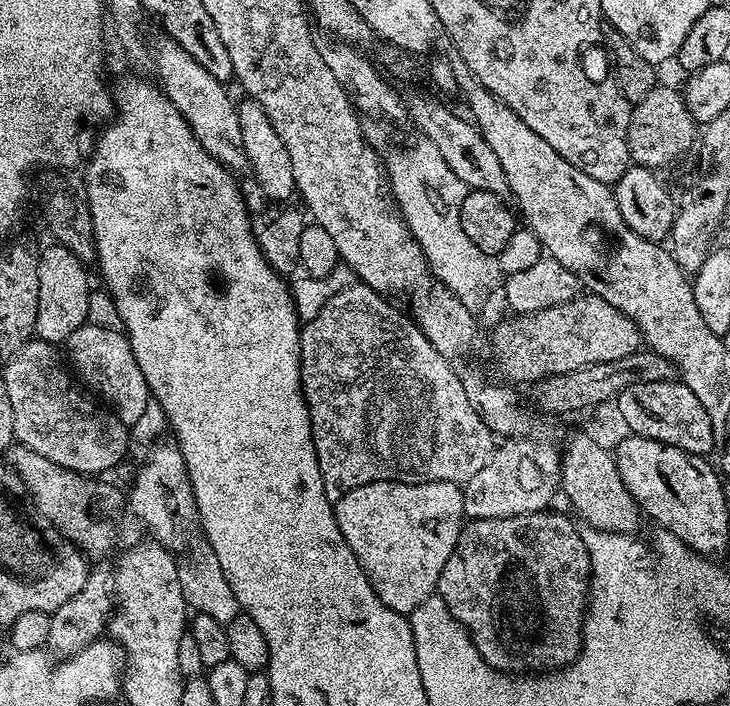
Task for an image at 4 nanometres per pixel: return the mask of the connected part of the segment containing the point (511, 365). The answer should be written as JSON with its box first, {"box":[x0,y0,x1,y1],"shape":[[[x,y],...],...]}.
{"box":[492,294,642,386],"shape":[[[591,294],[512,319],[516,320],[504,320],[493,330],[492,356],[497,370],[505,376],[501,377],[516,386],[528,386],[533,380],[581,370],[594,363],[617,361],[642,348],[639,326],[622,310]]]}

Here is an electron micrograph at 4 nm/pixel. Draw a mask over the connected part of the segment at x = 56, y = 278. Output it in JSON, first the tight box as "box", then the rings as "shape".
{"box":[35,242,90,345],"shape":[[[59,242],[49,243],[49,248],[38,256],[38,318],[36,319],[35,335],[47,344],[63,345],[87,321],[87,302],[90,293],[88,272],[85,261],[79,260],[73,252],[66,250]]]}

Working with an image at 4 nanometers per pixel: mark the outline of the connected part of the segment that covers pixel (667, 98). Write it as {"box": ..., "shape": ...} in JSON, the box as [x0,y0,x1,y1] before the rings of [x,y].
{"box":[628,86,698,170],"shape":[[[657,86],[632,104],[628,127],[628,155],[633,165],[661,170],[672,164],[698,140],[698,125],[690,114],[683,95],[672,88]]]}

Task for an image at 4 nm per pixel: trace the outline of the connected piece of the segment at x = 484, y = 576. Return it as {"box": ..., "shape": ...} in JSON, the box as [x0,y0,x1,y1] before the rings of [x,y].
{"box":[436,510,590,674],"shape":[[[545,510],[543,512],[531,512],[530,514],[518,514],[514,518],[482,518],[481,520],[468,520],[460,529],[460,537],[450,554],[446,558],[446,566],[442,566],[442,574],[436,583],[436,592],[446,602],[450,614],[461,626],[468,629],[478,654],[489,664],[491,668],[497,668],[500,672],[509,674],[539,674],[549,670],[567,668],[576,661],[580,654],[580,645],[584,642],[584,613],[588,611],[590,603],[590,554],[586,550],[581,529],[572,525],[571,515],[563,516],[560,512]]]}

